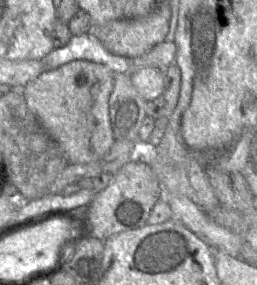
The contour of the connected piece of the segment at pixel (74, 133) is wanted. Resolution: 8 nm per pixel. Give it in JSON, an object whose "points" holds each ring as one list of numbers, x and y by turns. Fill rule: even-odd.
{"points":[[74,60,42,72,24,87,28,108,60,146,68,164,95,162,110,152,115,142,109,114,114,75,102,64]]}

